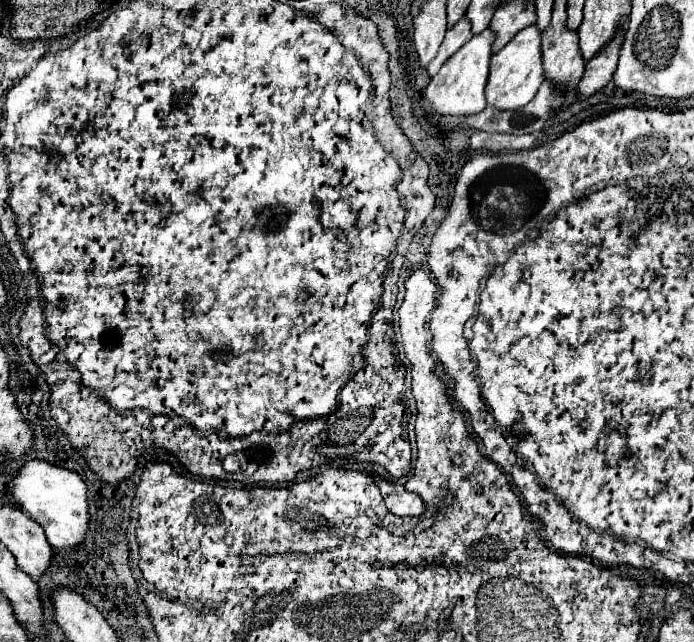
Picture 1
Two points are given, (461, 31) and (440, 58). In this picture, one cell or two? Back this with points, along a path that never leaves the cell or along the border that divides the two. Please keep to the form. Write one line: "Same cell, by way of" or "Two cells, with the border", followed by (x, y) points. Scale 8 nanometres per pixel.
Same cell, by way of (447, 44)

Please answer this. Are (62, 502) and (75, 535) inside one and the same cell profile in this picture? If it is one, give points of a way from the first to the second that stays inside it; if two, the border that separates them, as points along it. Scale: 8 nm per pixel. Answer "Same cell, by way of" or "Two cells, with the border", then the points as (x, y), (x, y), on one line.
Same cell, by way of (68, 519)

